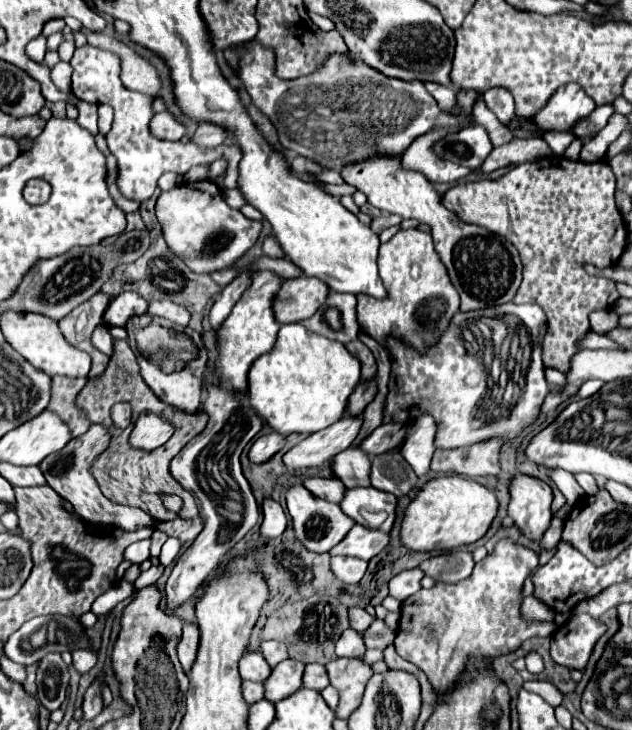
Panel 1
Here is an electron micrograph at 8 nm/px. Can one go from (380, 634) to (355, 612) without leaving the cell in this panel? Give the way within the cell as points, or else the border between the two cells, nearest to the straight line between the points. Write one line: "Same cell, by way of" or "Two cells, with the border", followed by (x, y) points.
Two cells, with the border (363, 634), (366, 632), (366, 629), (368, 629), (368, 627), (370, 627), (370, 625), (372, 625), (372, 623), (374, 623), (374, 621), (377, 619)

